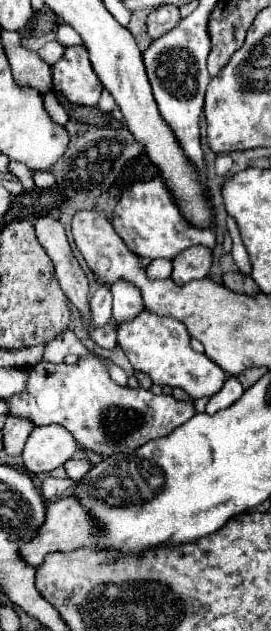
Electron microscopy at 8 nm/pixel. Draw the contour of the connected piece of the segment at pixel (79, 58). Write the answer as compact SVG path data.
M84 45L66 47L60 61L54 63L50 69L56 93L60 93L62 97L76 105L86 107L98 105L102 83L90 65L88 51Z

